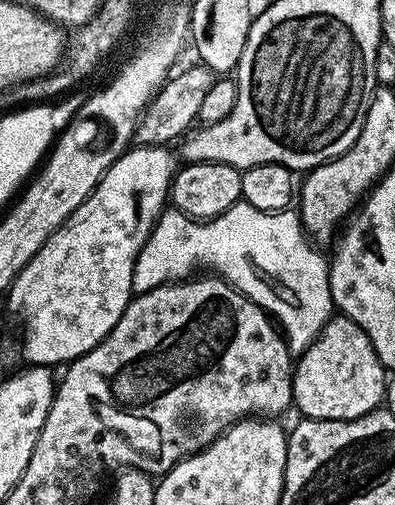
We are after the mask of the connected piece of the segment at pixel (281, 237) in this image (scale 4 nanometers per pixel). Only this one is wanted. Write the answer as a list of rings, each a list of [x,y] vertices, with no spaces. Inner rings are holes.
[[[241,199],[234,207],[230,207],[212,221],[194,221],[185,213],[168,207],[161,213],[142,251],[136,256],[132,291],[133,294],[139,295],[155,289],[158,285],[183,281],[197,271],[211,271],[275,318],[288,342],[289,353],[299,355],[307,351],[310,343],[314,343],[314,339],[334,313],[332,292],[328,282],[329,262],[318,250],[312,248],[316,247],[300,224],[299,212],[291,208],[281,209],[278,213],[267,213],[258,211],[258,207]]]

